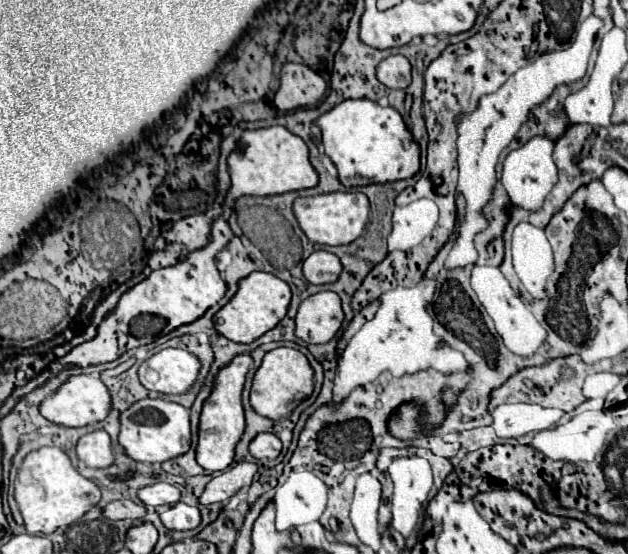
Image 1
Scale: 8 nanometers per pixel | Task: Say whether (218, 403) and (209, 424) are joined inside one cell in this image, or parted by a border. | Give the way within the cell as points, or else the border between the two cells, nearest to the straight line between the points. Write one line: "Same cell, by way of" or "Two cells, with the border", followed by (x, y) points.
Same cell, by way of (220, 415)

